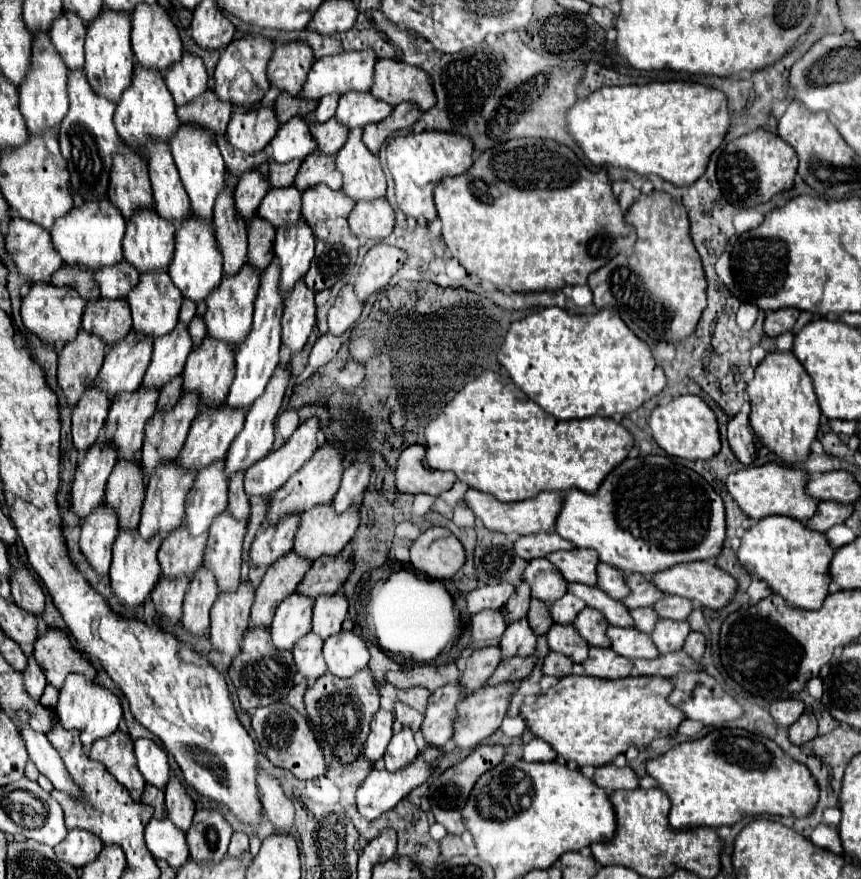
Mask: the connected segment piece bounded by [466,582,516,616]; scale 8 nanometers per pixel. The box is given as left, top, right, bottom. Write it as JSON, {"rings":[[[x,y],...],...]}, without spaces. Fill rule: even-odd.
{"rings":[[[494,584],[494,586],[484,586],[484,588],[476,588],[472,590],[466,598],[468,598],[468,612],[470,616],[480,612],[482,608],[502,608],[508,598],[512,596],[516,588],[512,584]]]}

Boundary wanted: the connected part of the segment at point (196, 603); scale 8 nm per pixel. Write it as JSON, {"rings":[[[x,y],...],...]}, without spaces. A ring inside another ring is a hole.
{"rings":[[[202,564],[194,578],[190,580],[186,598],[184,598],[184,614],[182,624],[190,634],[204,636],[210,628],[210,608],[218,596],[218,584],[214,580],[214,574]]]}

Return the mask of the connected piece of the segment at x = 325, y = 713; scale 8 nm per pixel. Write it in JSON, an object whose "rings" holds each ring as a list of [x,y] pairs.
{"rings":[[[368,670],[356,672],[350,678],[338,678],[326,672],[308,686],[304,704],[312,730],[318,734],[318,738],[324,738],[342,758],[342,762],[350,762],[362,752],[362,746],[370,732],[370,720],[380,708],[380,694]]]}

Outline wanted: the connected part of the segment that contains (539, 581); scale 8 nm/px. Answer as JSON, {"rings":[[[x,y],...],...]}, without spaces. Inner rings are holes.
{"rings":[[[546,558],[532,560],[524,570],[524,580],[532,586],[532,596],[552,604],[568,592],[568,580]]]}

